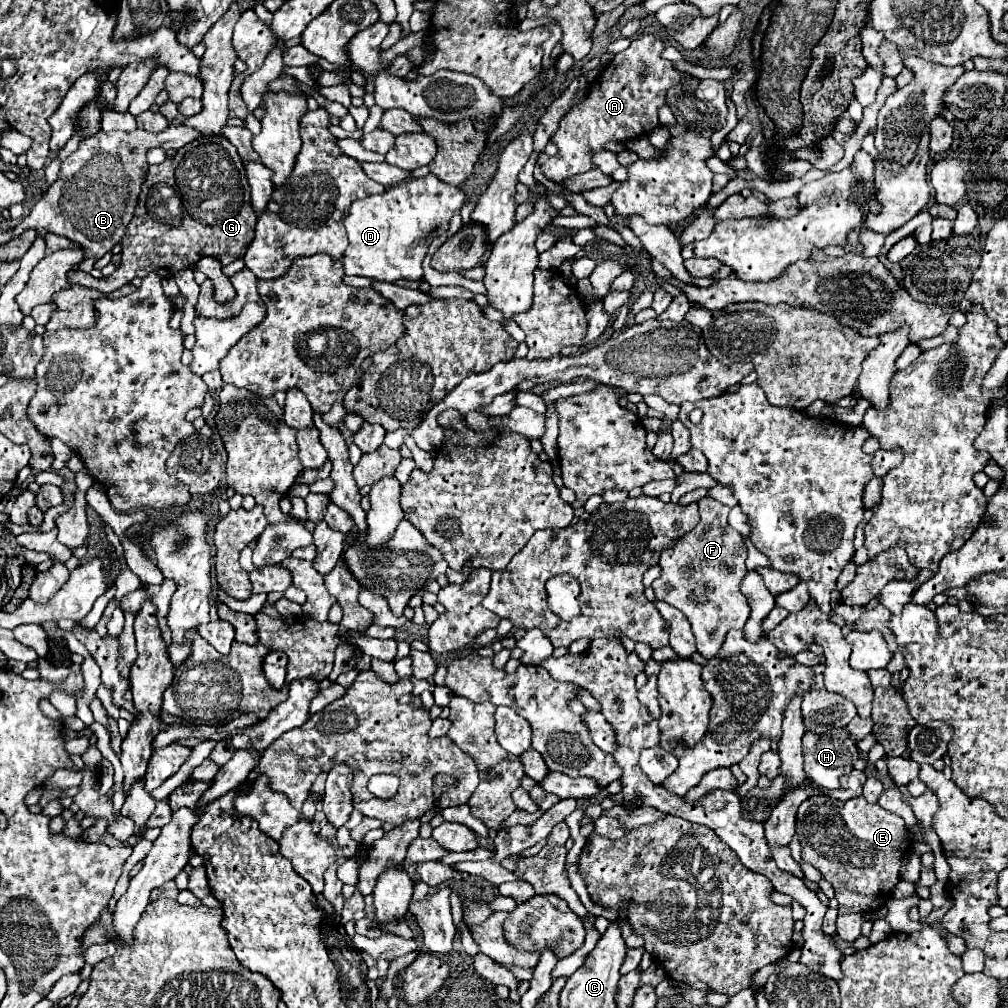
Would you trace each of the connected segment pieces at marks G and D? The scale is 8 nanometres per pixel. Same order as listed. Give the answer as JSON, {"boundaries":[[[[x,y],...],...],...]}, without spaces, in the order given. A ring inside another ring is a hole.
{"boundaries":[[[[202,135],[194,143],[178,149],[176,155],[168,157],[164,163],[148,167],[148,177],[142,185],[142,193],[134,209],[134,217],[126,229],[126,235],[122,237],[122,263],[118,265],[118,269],[110,277],[104,277],[100,281],[90,281],[90,273],[82,273],[82,271],[72,271],[68,279],[70,283],[92,287],[102,293],[110,293],[130,283],[134,277],[146,277],[150,271],[172,275],[180,269],[188,269],[206,255],[212,255],[220,259],[224,265],[228,265],[244,257],[246,247],[254,237],[256,219],[258,215],[254,213],[250,203],[246,167],[238,157],[236,147],[224,135]],[[176,201],[180,203],[178,211],[172,205]]],[[[430,173],[422,179],[410,179],[408,183],[388,187],[380,195],[354,201],[344,221],[350,239],[344,253],[346,275],[362,275],[376,281],[420,281],[428,245],[448,229],[452,215],[463,206],[465,199],[460,189],[442,183]]]]}

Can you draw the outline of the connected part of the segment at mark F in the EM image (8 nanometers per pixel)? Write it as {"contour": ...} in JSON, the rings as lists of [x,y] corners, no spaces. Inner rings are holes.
{"contour":[[[702,497],[698,501],[700,521],[688,531],[678,543],[662,549],[660,567],[662,575],[652,583],[652,589],[658,599],[680,609],[692,625],[692,633],[696,637],[696,649],[706,659],[712,659],[730,629],[742,629],[750,607],[746,597],[740,593],[740,583],[746,577],[746,545],[742,535],[728,525],[728,507]]]}

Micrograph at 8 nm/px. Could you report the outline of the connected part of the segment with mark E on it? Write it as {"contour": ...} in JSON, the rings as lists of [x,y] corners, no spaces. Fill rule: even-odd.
{"contour":[[[824,793],[812,795],[798,807],[796,833],[802,843],[802,859],[814,865],[828,883],[832,883],[838,899],[838,913],[868,913],[882,907],[894,885],[900,881],[900,865],[904,855],[910,849],[910,833],[904,825],[904,819],[892,811],[882,809],[880,805],[868,803],[864,797],[850,801],[836,801]]]}

